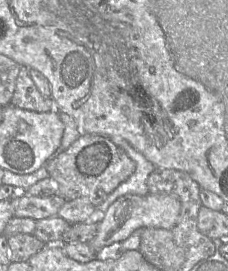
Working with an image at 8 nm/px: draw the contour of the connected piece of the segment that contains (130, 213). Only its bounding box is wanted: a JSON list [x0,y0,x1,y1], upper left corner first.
[89,194,181,252]

